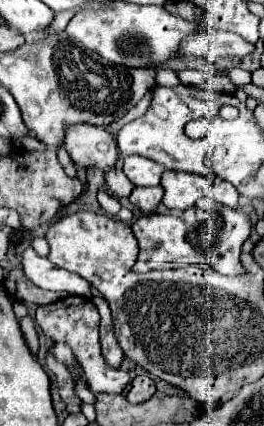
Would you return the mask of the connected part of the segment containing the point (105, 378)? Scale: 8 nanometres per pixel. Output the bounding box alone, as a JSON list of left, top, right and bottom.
[36,296,130,394]

